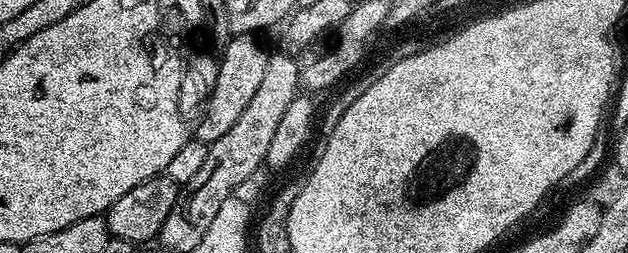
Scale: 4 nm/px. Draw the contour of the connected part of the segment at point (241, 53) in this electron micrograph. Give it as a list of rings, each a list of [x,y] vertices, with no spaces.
[[[234,35],[230,43],[219,54],[216,67],[214,87],[208,95],[208,100],[194,126],[194,137],[197,141],[211,143],[222,139],[238,118],[242,110],[250,103],[250,99],[258,92],[262,75],[268,66],[269,50],[264,50],[252,35]]]

